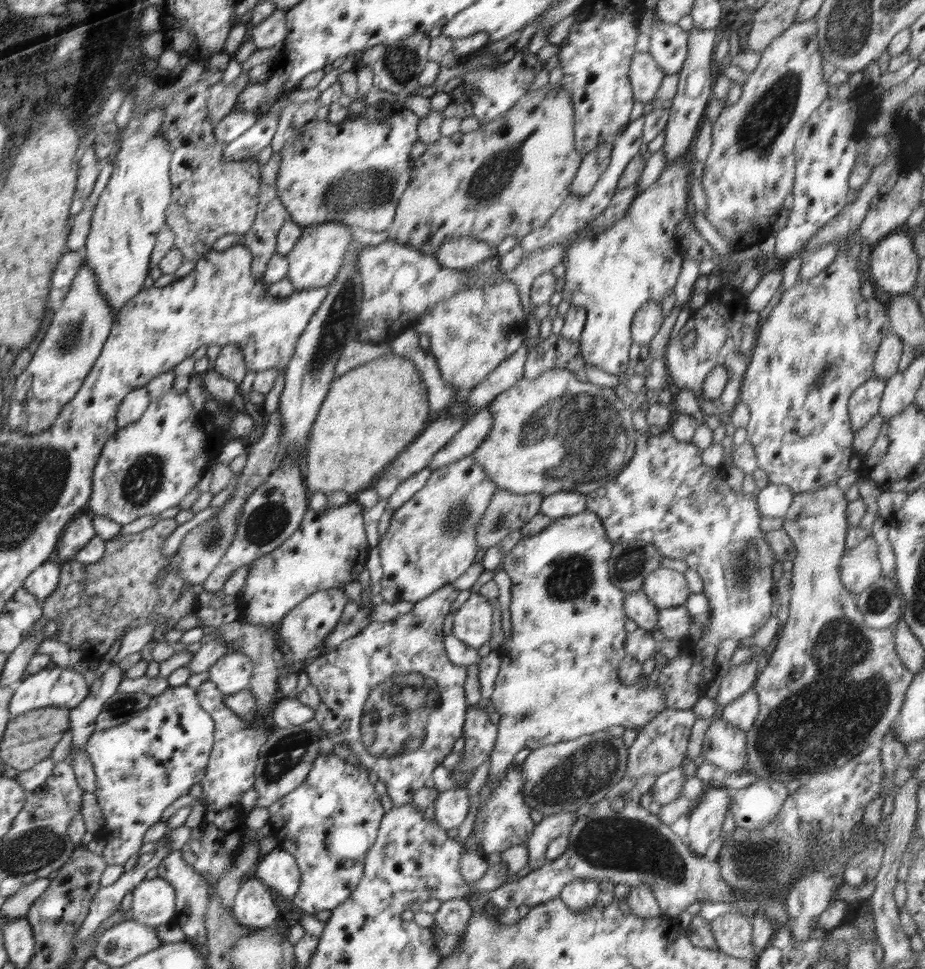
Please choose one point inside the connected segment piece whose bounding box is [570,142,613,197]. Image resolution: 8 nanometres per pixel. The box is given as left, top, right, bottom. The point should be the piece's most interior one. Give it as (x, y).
(593, 165)

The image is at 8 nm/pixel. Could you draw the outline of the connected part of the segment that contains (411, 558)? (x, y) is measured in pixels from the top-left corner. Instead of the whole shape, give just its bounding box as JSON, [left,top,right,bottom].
[377,455,499,604]

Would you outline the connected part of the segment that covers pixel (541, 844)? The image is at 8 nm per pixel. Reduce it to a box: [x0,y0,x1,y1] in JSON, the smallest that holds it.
[525,812,576,870]

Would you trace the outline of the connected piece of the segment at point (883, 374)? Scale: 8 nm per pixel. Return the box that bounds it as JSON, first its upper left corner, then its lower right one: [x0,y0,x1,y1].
[873,333,904,379]

